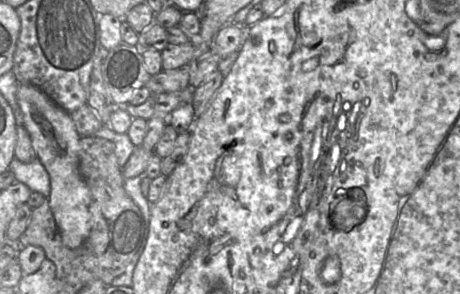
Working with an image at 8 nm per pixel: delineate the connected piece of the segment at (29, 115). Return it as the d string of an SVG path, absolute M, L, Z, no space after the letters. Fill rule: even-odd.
M19 84L16 100L37 158L50 177L51 192L48 199L62 241L68 248L76 249L87 239L91 230L91 194L79 171L81 136L76 131L70 113L57 106L37 87Z

